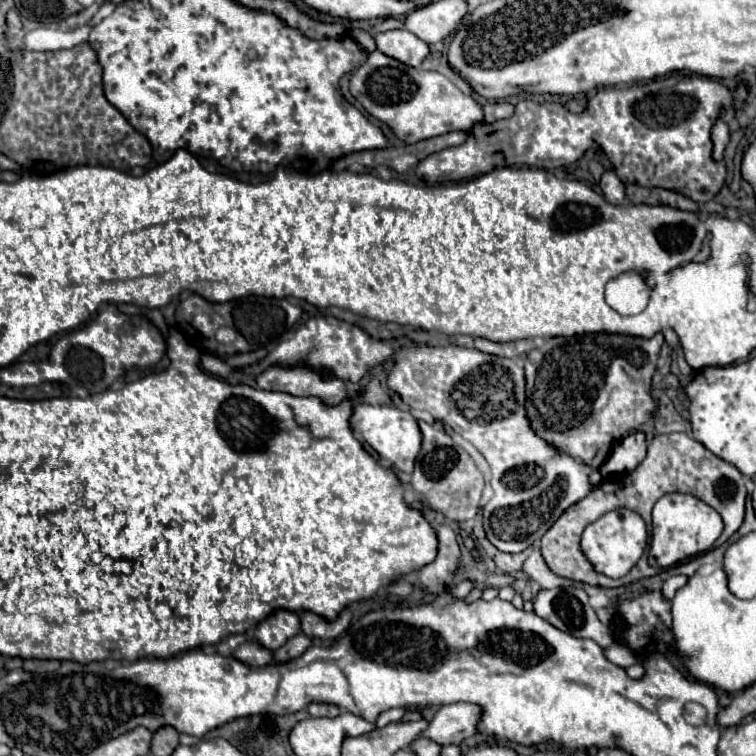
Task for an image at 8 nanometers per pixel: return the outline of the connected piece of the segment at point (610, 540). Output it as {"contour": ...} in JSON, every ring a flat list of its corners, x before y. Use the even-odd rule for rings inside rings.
{"contour":[[627,508,607,512,593,524,589,524,581,538,581,550,587,556,587,560,593,564,593,568,605,576,621,578,625,576,641,558,643,550,647,546,647,528,643,518]]}

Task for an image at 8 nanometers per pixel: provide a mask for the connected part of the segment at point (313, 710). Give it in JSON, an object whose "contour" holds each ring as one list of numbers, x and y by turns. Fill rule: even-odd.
{"contour":[[313,702,307,706,309,714,311,716,337,716,339,714,339,708,335,704,319,704,319,702]]}

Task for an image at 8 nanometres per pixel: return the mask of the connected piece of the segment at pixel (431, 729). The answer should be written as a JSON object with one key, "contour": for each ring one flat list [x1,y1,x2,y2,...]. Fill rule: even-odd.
{"contour":[[447,704,433,716,423,736,435,740,441,746,459,744,469,736,477,734,479,726,479,708,477,704]]}

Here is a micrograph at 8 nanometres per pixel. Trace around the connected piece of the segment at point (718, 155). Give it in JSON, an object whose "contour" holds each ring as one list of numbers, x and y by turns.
{"contour":[[717,120,717,124,713,126,713,134,711,134,711,140,713,140,713,160,723,160,723,150,729,142,729,128,725,124,725,120]]}

